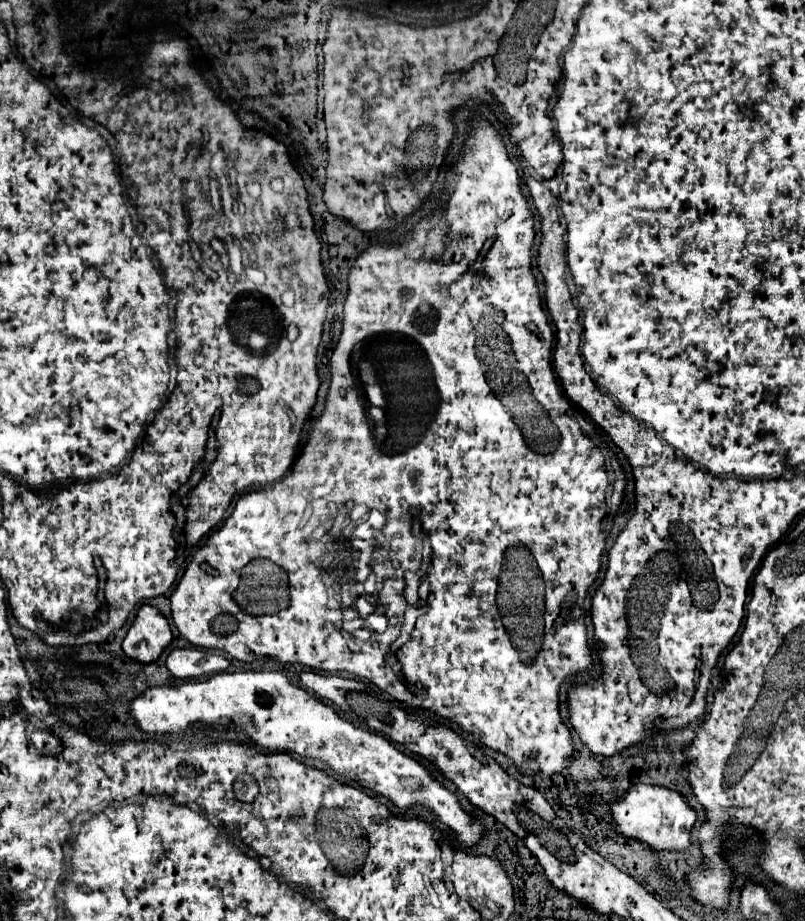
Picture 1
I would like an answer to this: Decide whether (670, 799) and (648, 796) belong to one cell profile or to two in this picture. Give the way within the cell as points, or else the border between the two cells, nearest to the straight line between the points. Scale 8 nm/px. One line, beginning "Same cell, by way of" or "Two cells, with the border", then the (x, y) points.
Same cell, by way of (659, 797)

